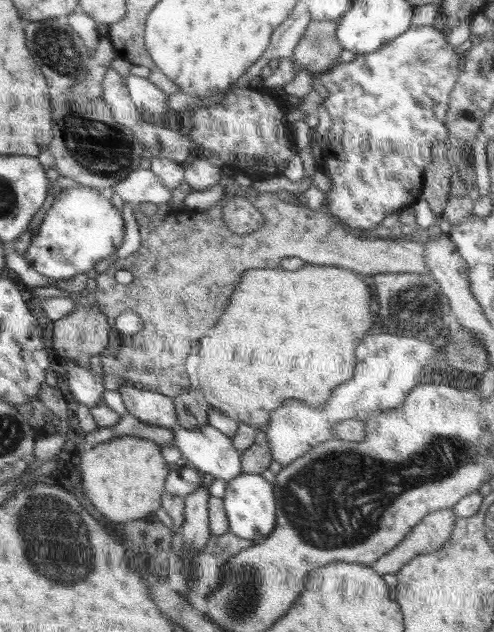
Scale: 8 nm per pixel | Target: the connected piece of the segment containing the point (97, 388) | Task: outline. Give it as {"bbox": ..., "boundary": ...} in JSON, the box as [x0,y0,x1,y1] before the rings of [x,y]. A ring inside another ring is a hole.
{"bbox":[67,363,103,408],"boundary":[[[67,363],[67,378],[73,396],[81,405],[91,408],[103,400],[103,380],[91,369],[85,369],[73,363]]]}

